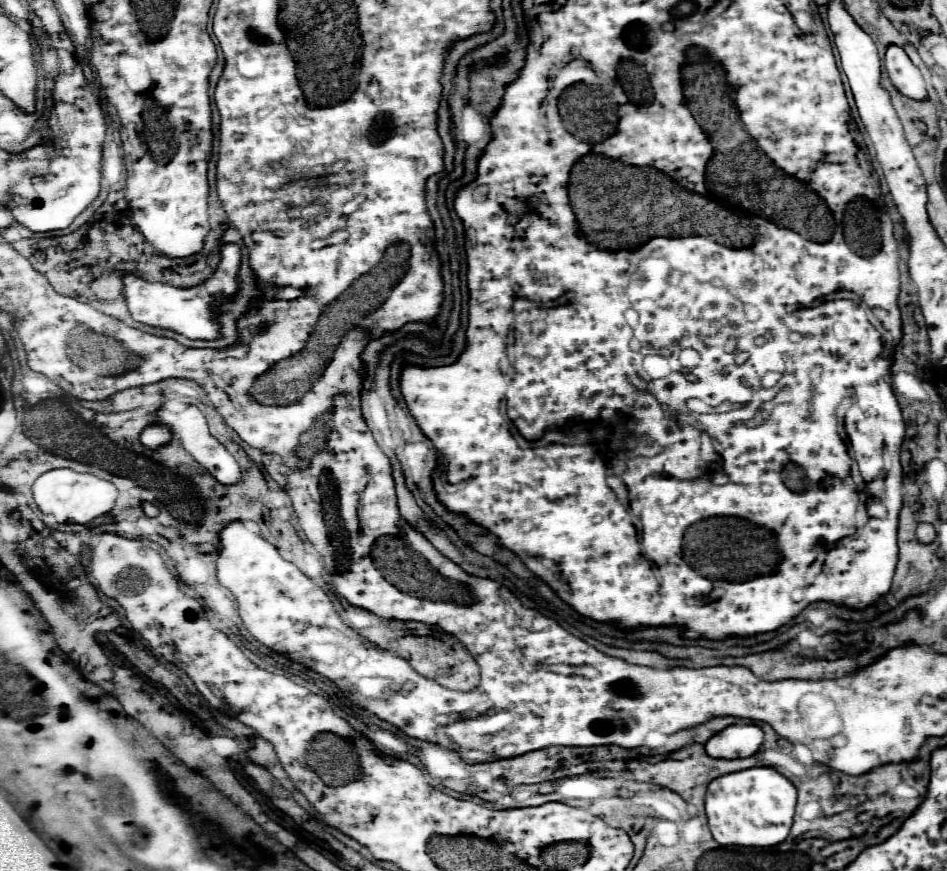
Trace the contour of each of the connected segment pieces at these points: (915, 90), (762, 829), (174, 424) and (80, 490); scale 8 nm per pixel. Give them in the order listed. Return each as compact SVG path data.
M888 46L884 70L888 72L892 84L912 100L928 100L928 92L924 86L924 78L920 70L910 62L904 48Z
M748 768L714 778L704 796L708 826L722 847L770 847L789 835L796 806L796 788L774 768Z
M162 406L162 408L158 410L158 416L160 416L160 422L166 424L166 426L172 430L174 438L184 446L184 450L190 452L192 458L194 458L208 474L212 474L220 484L232 486L232 484L236 484L236 482L240 480L240 466L238 466L238 462L236 462L234 456L208 432L206 418L204 418L204 414L202 414L196 406L184 406L182 410L170 410L170 408Z
M58 468L58 470L50 470L42 474L34 482L32 492L34 492L34 502L38 504L42 514L54 516L58 524L70 522L70 524L84 524L84 526L90 524L94 518L112 512L114 502L118 498L116 486L112 482L100 480L92 474L74 472L70 468Z

